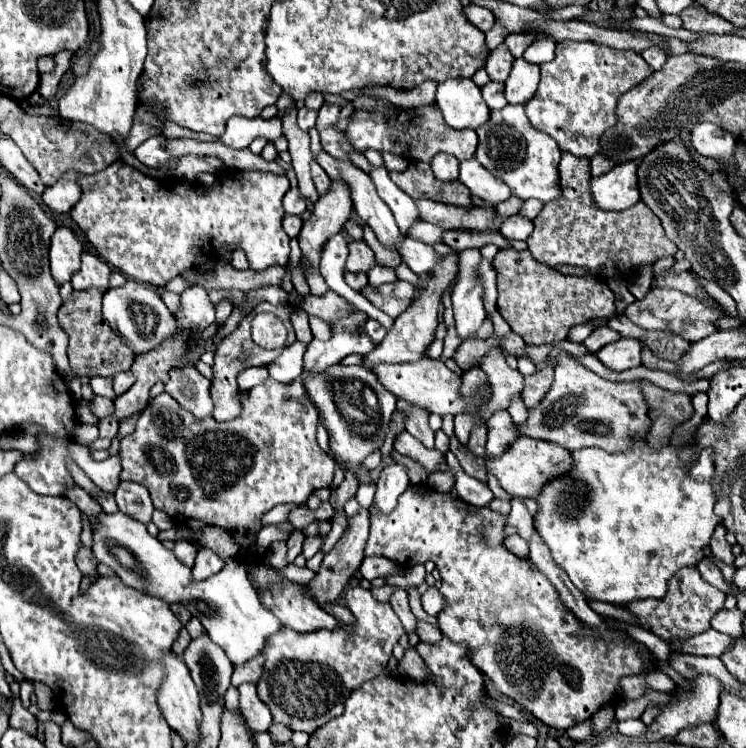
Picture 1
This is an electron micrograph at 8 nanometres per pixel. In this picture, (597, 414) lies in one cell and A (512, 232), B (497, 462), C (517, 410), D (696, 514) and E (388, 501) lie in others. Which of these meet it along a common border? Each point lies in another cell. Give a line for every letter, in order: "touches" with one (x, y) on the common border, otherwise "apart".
A: apart
B: touches (547, 442)
C: touches (525, 419)
D: touches (601, 448)
E: apart

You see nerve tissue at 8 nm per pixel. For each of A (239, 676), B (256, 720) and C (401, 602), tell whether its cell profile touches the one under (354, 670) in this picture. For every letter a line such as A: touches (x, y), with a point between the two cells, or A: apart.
A: touches (262, 667)
B: touches (263, 702)
C: touches (398, 617)

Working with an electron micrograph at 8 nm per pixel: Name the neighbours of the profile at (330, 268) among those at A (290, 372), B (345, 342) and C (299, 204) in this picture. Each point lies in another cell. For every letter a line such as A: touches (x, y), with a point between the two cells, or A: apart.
A: apart
B: touches (360, 311)
C: apart

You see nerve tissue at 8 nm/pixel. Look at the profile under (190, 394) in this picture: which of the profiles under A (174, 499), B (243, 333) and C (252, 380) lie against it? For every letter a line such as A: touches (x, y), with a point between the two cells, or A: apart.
A: touches (184, 408)
B: touches (212, 399)
C: apart

